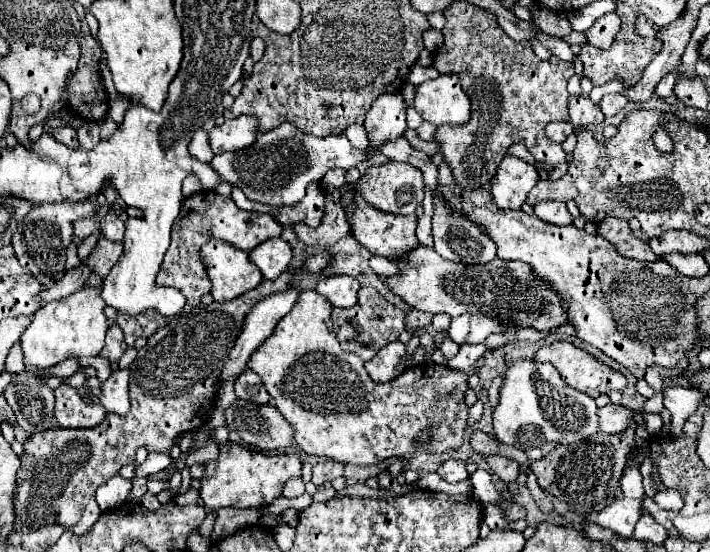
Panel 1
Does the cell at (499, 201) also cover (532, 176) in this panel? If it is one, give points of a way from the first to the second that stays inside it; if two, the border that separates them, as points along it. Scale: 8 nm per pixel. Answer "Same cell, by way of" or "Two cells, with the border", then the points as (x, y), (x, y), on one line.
Same cell, by way of (514, 184)

